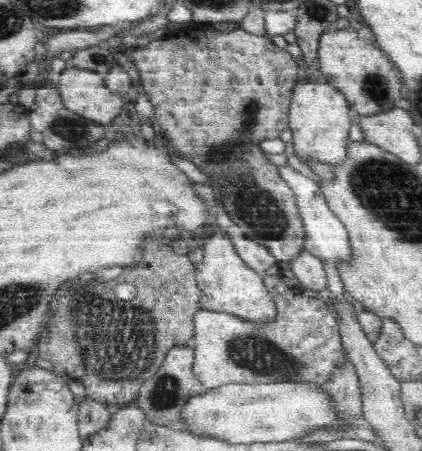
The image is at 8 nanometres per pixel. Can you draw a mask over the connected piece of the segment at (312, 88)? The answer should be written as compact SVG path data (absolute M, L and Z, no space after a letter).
M322 74L305 77L291 91L288 127L292 131L290 153L307 165L308 162L325 163L331 166L342 164L347 159L347 143L350 143L350 107L338 89L328 85Z

